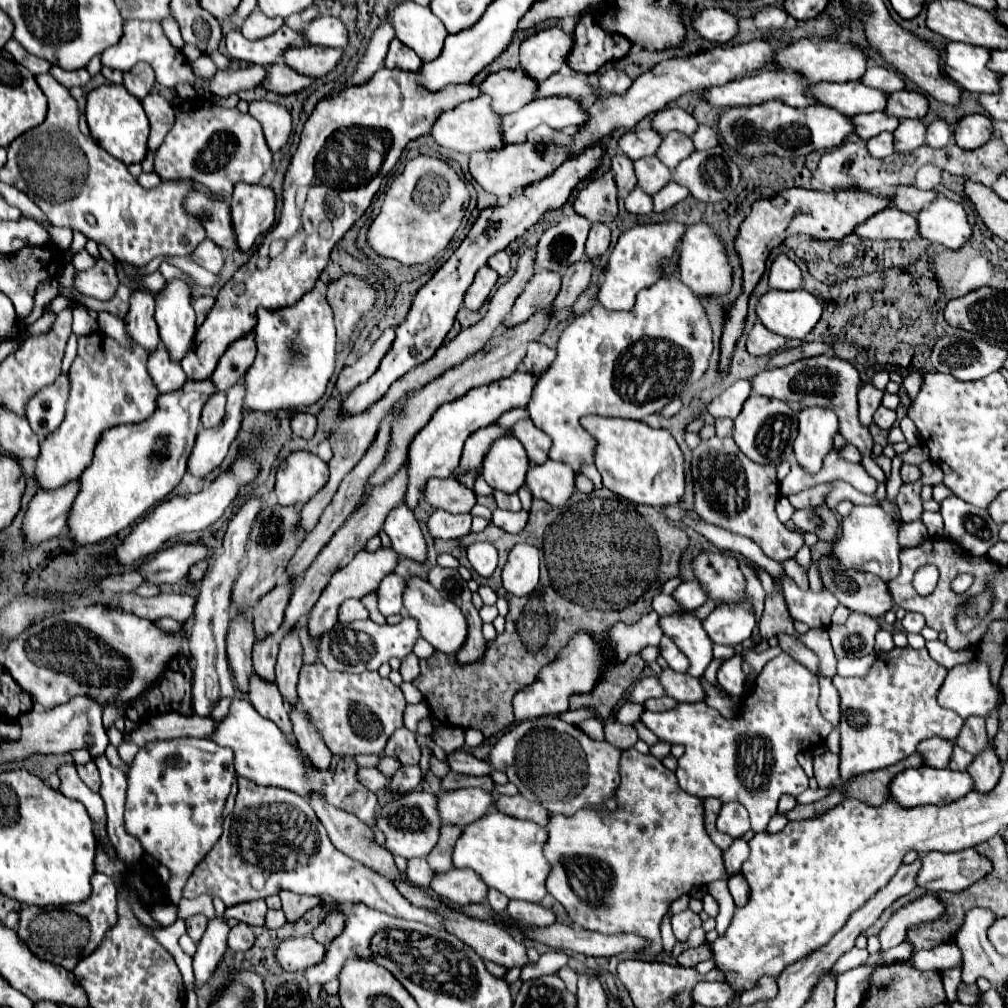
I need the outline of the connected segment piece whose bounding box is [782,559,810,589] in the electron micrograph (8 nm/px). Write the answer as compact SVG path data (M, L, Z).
M794 559L784 561L784 563L782 563L782 567L784 567L786 575L788 575L788 577L792 577L800 589L810 589L810 587L808 587L808 575L806 575L806 571L804 571L804 569L794 561Z

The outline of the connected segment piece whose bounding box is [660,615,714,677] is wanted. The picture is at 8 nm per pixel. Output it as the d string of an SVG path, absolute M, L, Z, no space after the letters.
M670 615L660 619L664 635L668 635L690 659L688 675L702 677L706 667L712 663L712 639L704 631L702 623L694 615Z

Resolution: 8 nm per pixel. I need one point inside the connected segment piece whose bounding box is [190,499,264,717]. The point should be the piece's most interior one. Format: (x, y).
(212, 680)

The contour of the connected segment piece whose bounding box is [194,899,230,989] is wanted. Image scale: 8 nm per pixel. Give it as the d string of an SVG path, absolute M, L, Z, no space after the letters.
M214 899L214 909L216 909L216 919L208 923L208 929L206 929L202 941L198 943L198 951L194 955L194 977L196 977L194 985L196 985L196 989L206 985L214 977L214 973L224 957L224 951L228 949L226 937L228 937L230 927L222 919L222 913L226 909L222 899Z

